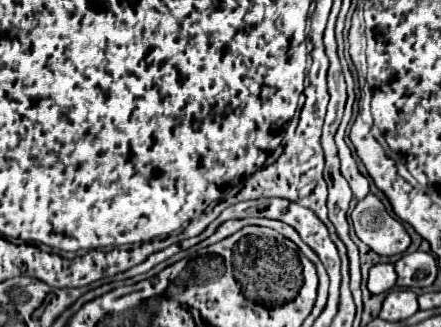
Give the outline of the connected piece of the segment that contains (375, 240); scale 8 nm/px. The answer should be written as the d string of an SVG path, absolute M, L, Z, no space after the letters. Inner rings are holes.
M367 194L357 202L351 212L351 222L359 240L379 256L403 254L411 244L403 224L391 218L381 200L373 194Z

